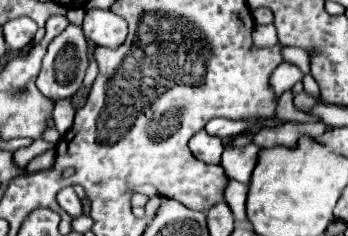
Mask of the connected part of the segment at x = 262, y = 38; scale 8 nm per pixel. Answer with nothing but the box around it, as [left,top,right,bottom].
[254,24,278,46]

